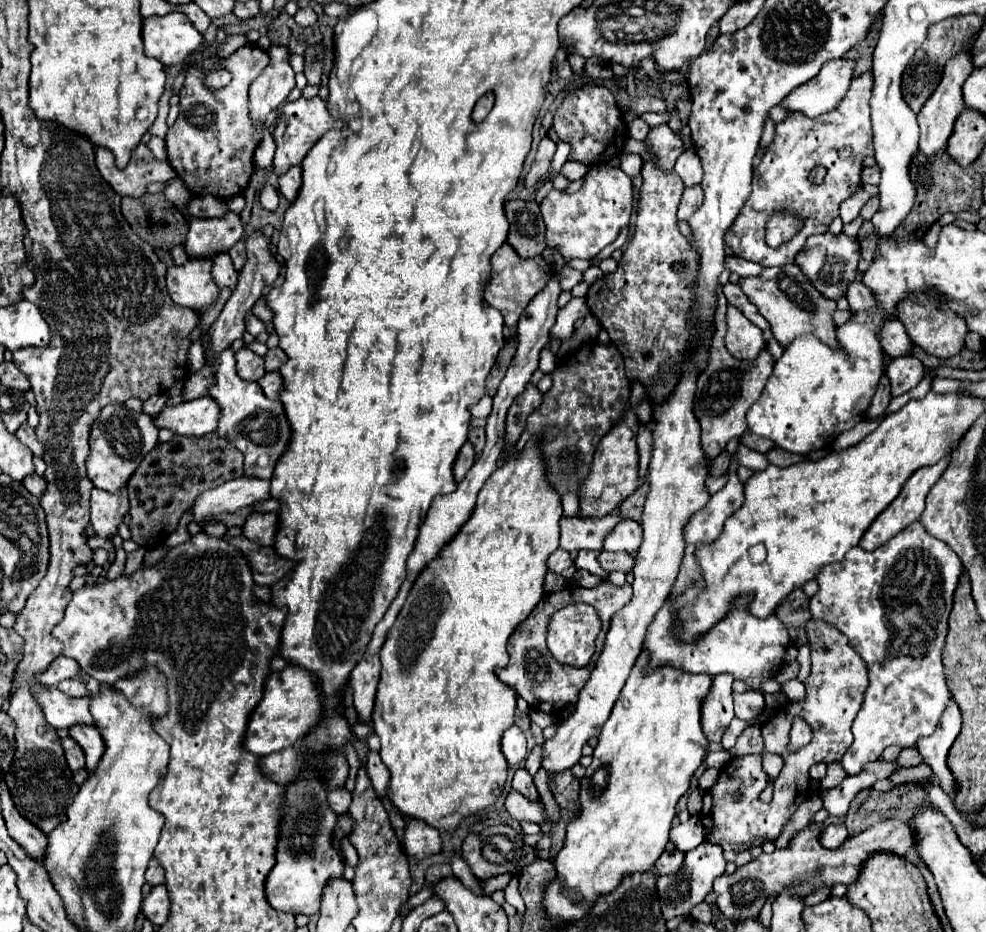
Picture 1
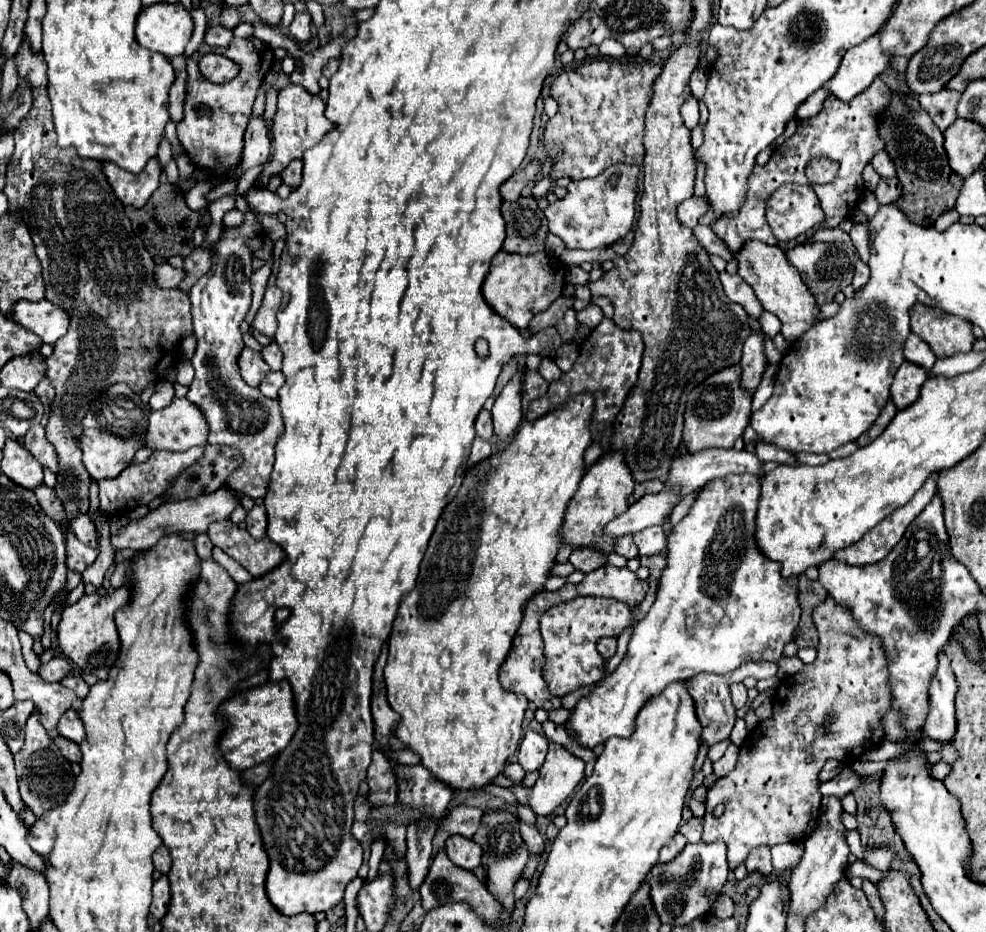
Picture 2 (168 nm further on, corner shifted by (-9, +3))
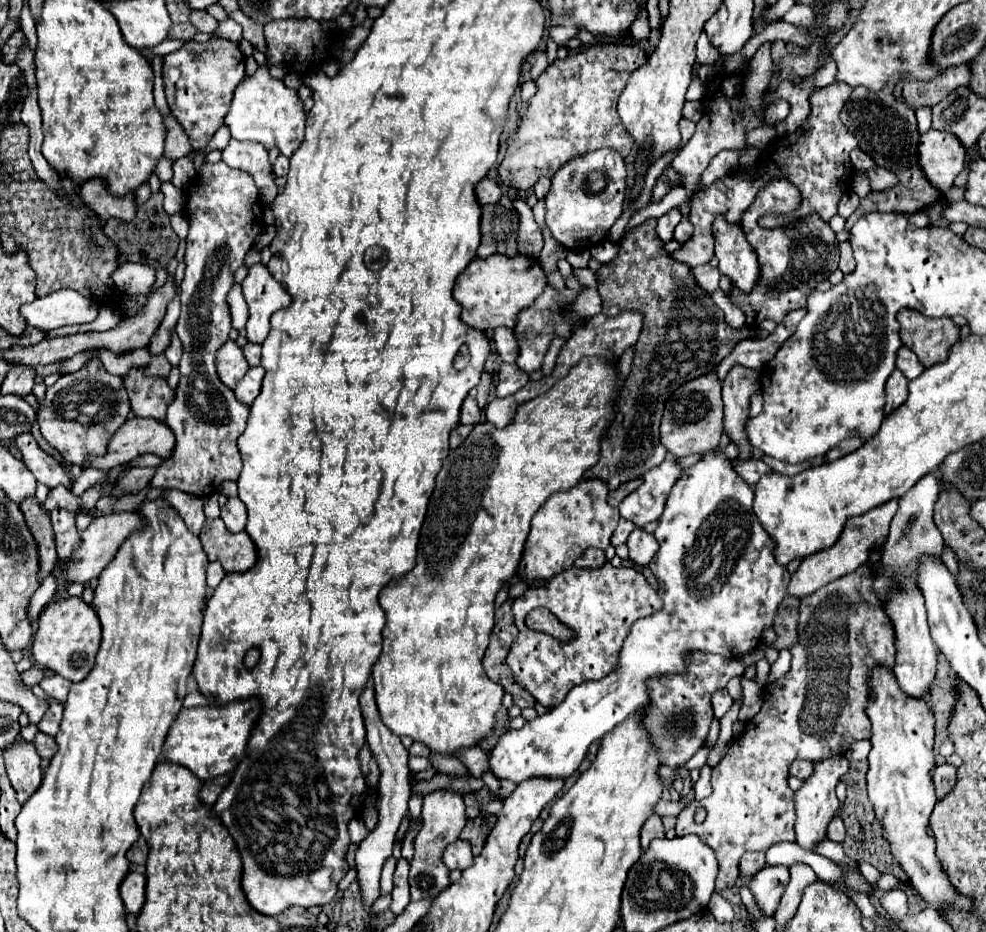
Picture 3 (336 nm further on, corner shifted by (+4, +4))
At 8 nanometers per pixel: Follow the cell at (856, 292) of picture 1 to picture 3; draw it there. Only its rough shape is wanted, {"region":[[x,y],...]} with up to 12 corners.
{"region":[[841,243],[839,269],[847,275],[855,269],[849,243]]}

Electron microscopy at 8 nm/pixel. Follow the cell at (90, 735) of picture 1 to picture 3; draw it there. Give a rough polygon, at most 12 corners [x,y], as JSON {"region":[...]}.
{"region":[[53,701],[37,723],[47,735],[57,735],[63,705]]}

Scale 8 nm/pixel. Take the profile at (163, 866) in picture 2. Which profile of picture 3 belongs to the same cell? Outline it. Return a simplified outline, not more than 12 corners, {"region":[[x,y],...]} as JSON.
{"region":[[139,837],[127,851],[127,859],[133,863],[147,861],[145,839]]}

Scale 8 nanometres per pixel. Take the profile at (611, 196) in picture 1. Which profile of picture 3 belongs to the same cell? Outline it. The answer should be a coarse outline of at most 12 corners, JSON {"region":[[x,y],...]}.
{"region":[[597,149],[551,177],[545,221],[567,249],[623,213],[623,157]]}

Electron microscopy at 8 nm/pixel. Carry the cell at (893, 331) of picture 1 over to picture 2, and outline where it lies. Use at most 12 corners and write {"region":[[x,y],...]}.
{"region":[[910,334],[904,358],[930,370],[936,362],[932,348]]}

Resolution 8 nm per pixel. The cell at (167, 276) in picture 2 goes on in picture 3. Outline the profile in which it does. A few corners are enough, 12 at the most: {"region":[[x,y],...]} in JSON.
{"region":[[121,263],[113,283],[121,293],[147,293],[155,269],[143,263]]}

